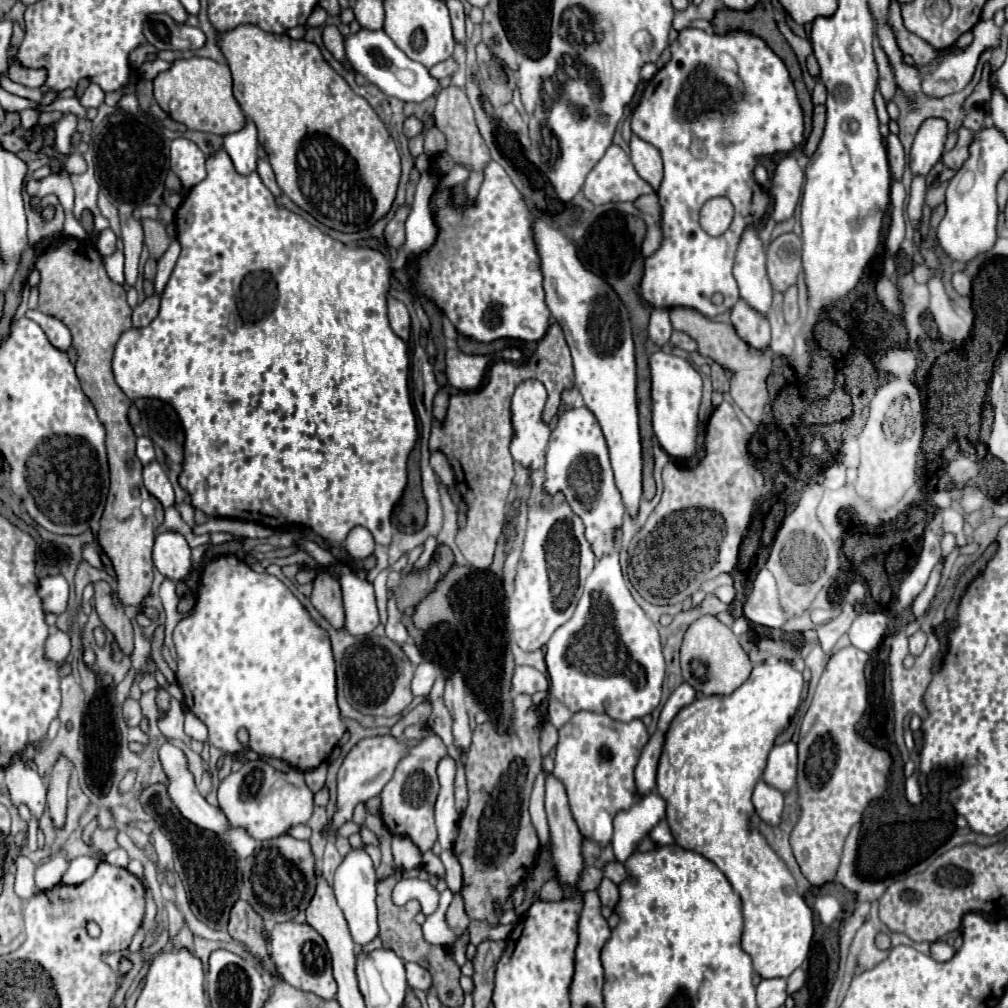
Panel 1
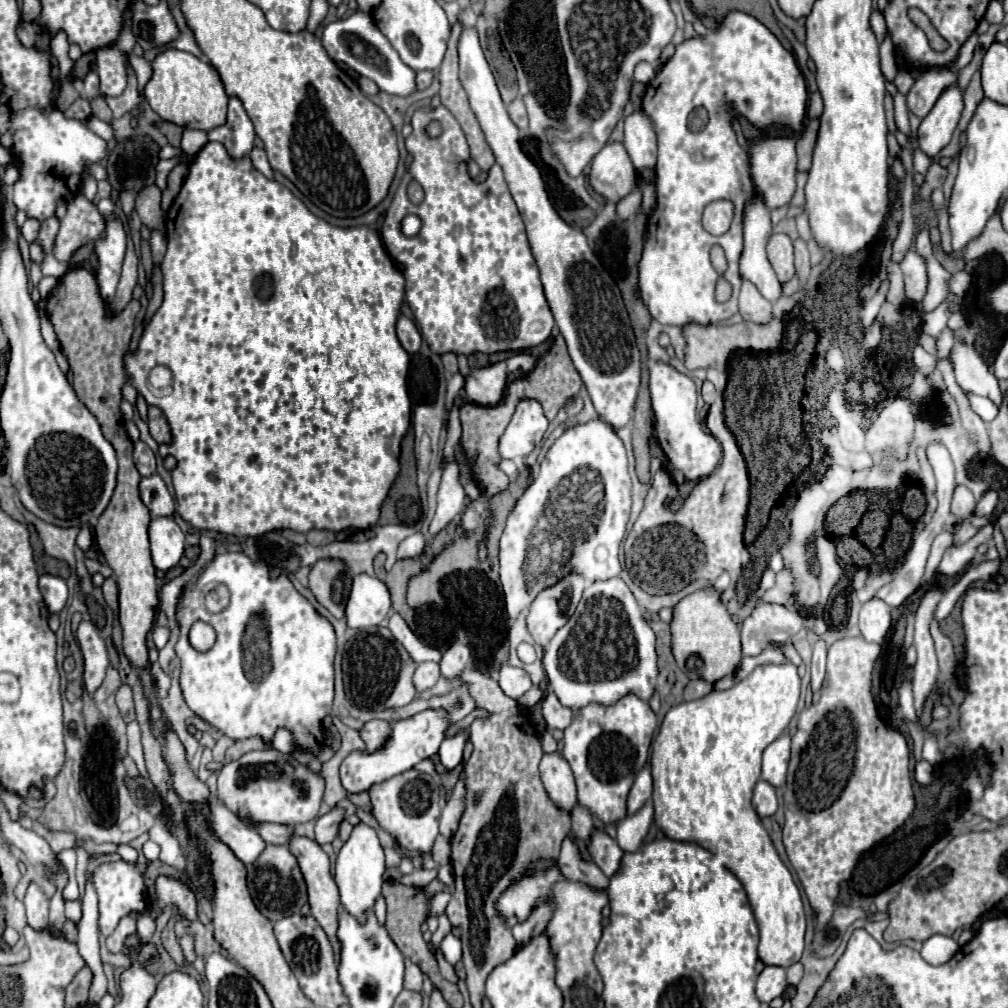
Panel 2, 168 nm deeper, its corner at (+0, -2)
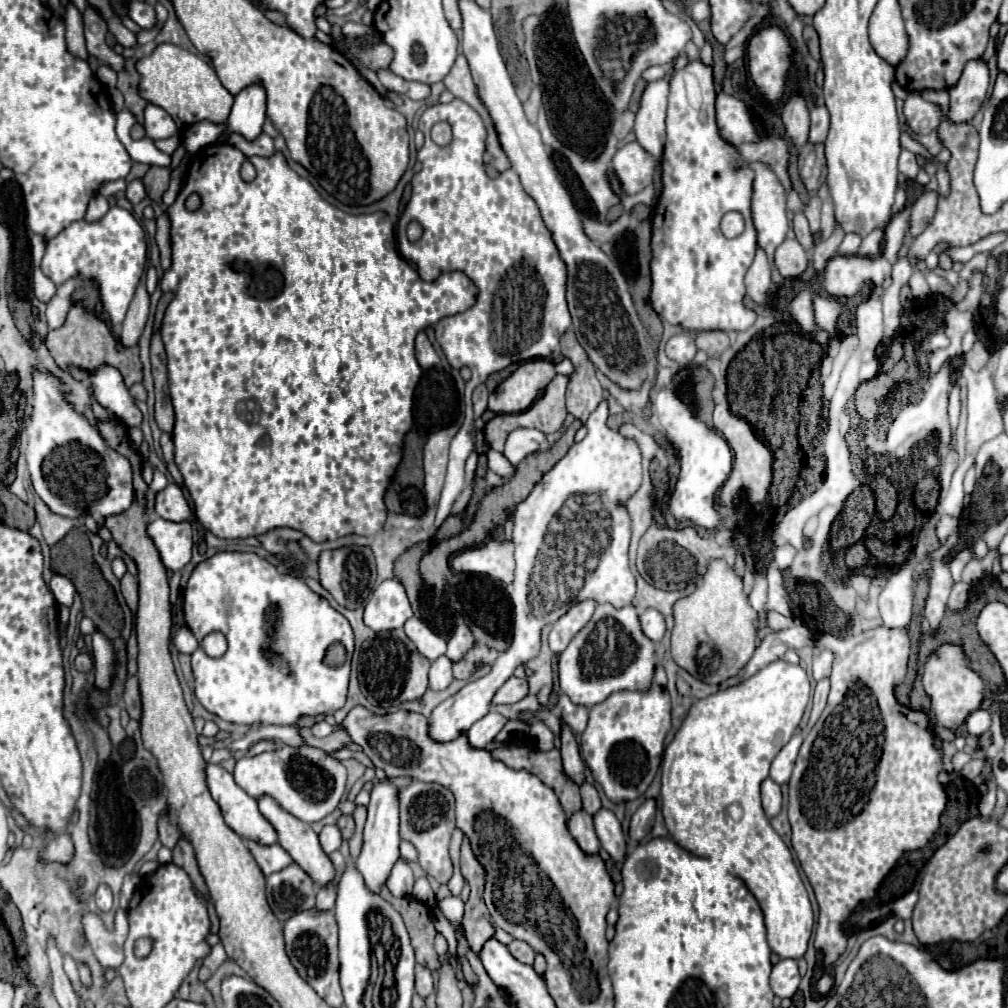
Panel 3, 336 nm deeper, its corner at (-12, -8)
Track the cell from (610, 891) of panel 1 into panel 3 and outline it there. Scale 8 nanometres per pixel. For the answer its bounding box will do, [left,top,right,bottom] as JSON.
[568,808,600,854]

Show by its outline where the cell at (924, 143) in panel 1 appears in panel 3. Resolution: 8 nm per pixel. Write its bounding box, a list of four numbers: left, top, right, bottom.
[948,58,988,122]

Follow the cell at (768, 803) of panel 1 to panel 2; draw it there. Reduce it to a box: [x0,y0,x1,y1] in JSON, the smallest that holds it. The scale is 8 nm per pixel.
[752,780,778,818]

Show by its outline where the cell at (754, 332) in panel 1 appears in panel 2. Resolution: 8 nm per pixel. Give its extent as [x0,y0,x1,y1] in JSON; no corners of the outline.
[738,280,772,324]

